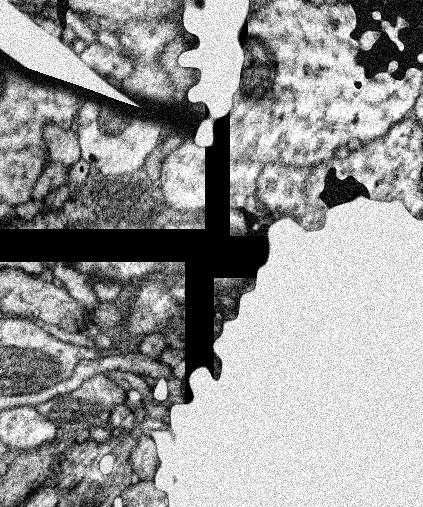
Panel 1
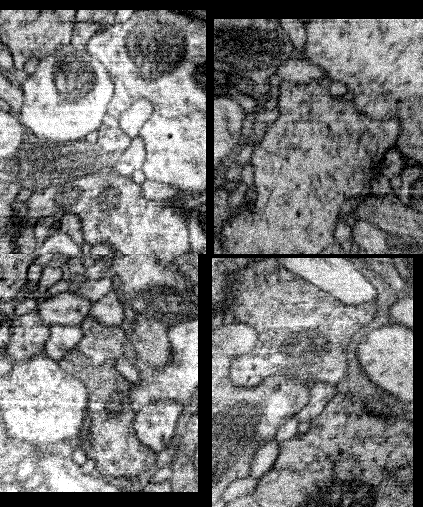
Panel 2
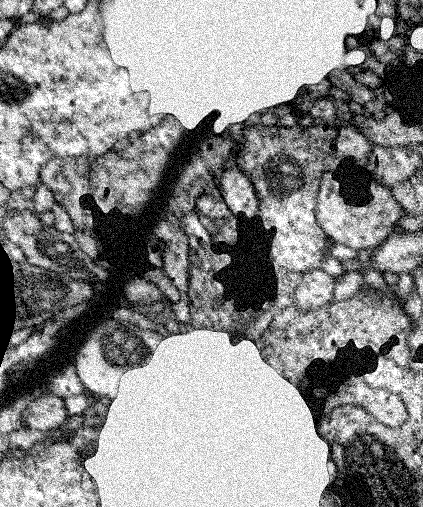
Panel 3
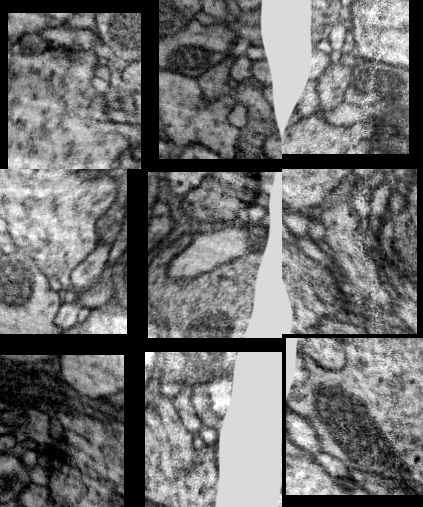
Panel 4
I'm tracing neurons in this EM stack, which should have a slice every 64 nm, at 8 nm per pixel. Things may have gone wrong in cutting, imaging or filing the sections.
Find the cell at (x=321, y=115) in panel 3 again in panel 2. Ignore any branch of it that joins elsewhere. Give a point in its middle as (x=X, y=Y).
(x=95, y=290)

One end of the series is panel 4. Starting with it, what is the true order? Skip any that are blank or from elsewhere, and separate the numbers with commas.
4, 2, 1, 3

